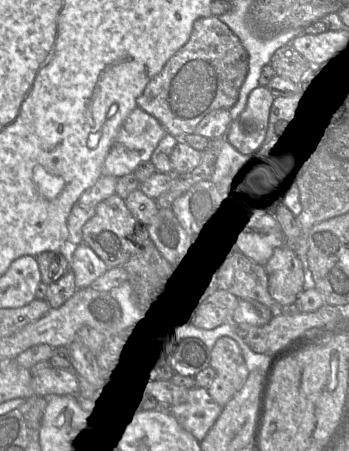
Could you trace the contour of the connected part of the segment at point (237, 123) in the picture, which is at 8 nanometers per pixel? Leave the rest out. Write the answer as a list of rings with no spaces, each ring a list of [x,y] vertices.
[[[266,86],[253,89],[245,109],[230,123],[225,135],[228,142],[242,151],[256,151],[268,132],[274,96]]]

